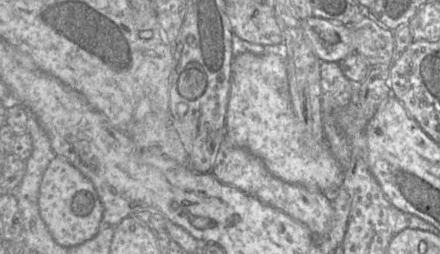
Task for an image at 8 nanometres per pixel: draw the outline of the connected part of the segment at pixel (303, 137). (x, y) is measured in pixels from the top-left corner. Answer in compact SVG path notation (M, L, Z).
M236 52L231 65L231 88L225 119L227 146L244 148L265 165L278 179L332 196L340 187L344 169L331 153L326 140L316 141L307 137L305 127L297 116L291 101L287 65L283 53L255 54Z

